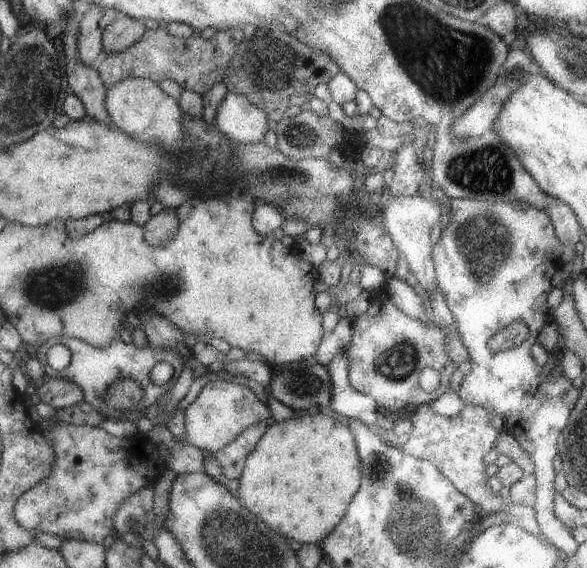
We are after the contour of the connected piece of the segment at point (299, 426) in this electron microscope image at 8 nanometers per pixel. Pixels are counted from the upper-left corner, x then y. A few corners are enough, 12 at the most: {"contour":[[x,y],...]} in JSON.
{"contour":[[331,413],[271,422],[238,497],[320,544],[359,491],[354,432]]}

